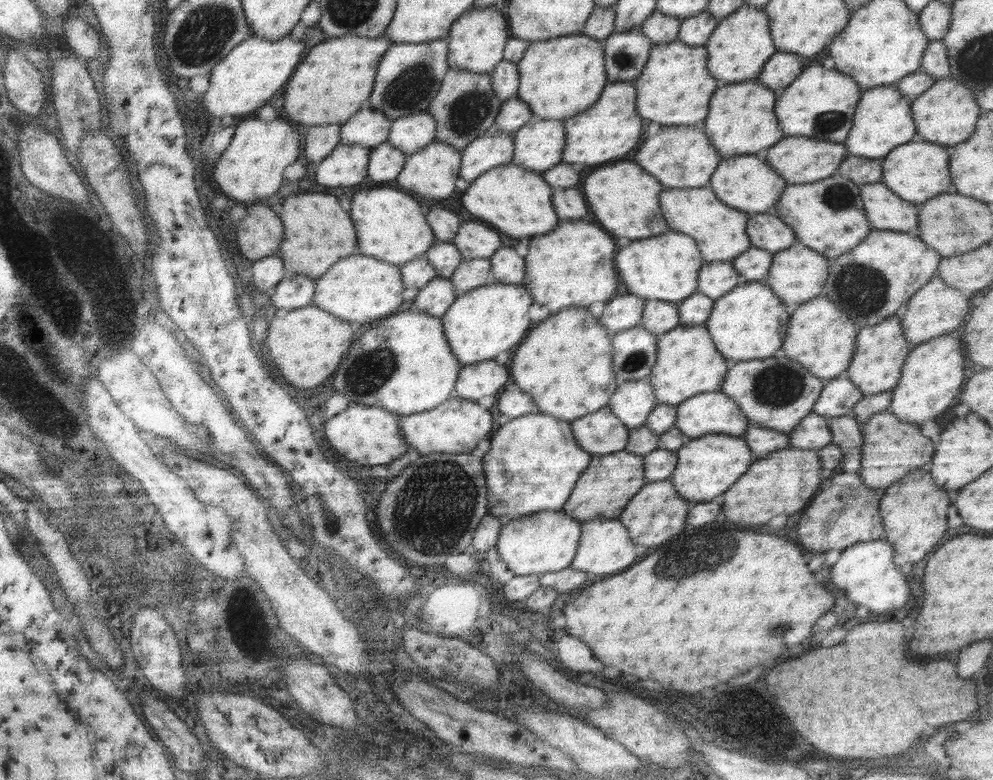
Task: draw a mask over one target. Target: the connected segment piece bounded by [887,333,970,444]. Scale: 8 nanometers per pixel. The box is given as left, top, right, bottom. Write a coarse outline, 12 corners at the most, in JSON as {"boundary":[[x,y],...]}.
{"boundary":[[958,333],[915,345],[889,413],[934,444],[966,374]]}

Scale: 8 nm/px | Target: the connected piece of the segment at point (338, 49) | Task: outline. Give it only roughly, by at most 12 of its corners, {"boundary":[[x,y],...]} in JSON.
{"boundary":[[386,37],[314,45],[284,118],[343,125],[367,103]]}

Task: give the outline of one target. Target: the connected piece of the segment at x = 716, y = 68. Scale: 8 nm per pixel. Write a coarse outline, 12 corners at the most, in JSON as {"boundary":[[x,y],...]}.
{"boundary":[[742,5],[704,44],[717,86],[777,52],[764,8]]}

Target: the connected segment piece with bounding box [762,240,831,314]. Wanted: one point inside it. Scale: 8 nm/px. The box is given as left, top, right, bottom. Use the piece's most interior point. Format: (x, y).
(797, 274)

